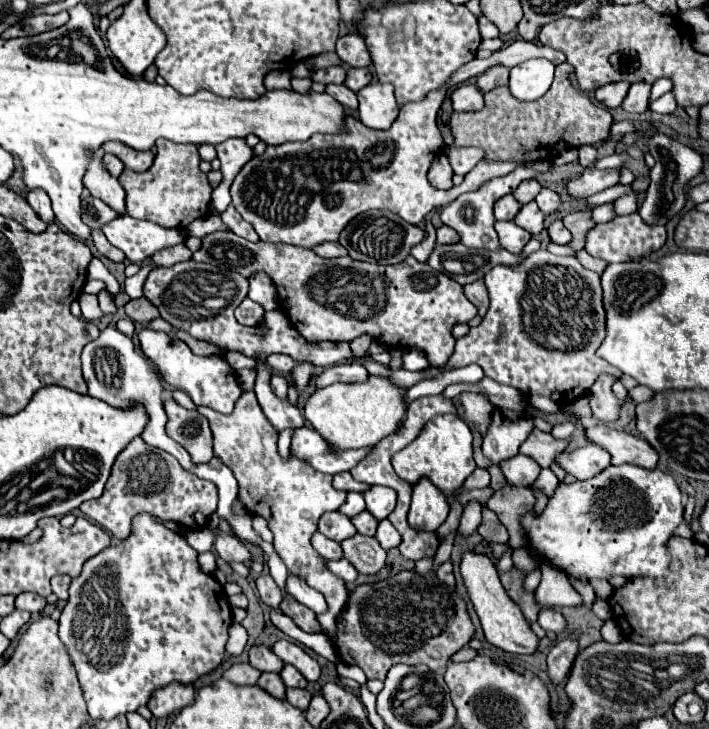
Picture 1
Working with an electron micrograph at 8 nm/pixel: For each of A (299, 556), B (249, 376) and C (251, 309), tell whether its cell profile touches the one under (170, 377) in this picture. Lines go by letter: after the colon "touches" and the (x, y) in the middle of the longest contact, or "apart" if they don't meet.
A: touches (220, 411)
B: touches (238, 381)
C: apart

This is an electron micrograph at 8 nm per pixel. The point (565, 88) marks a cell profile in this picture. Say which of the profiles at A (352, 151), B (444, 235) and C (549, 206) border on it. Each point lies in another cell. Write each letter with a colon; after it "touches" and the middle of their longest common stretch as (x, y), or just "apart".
A: touches (501, 161)
B: apart
C: apart

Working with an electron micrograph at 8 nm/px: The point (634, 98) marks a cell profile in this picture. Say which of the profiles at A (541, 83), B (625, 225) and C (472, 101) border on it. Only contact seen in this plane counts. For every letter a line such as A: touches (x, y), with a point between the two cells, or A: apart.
A: apart
B: apart
C: apart

